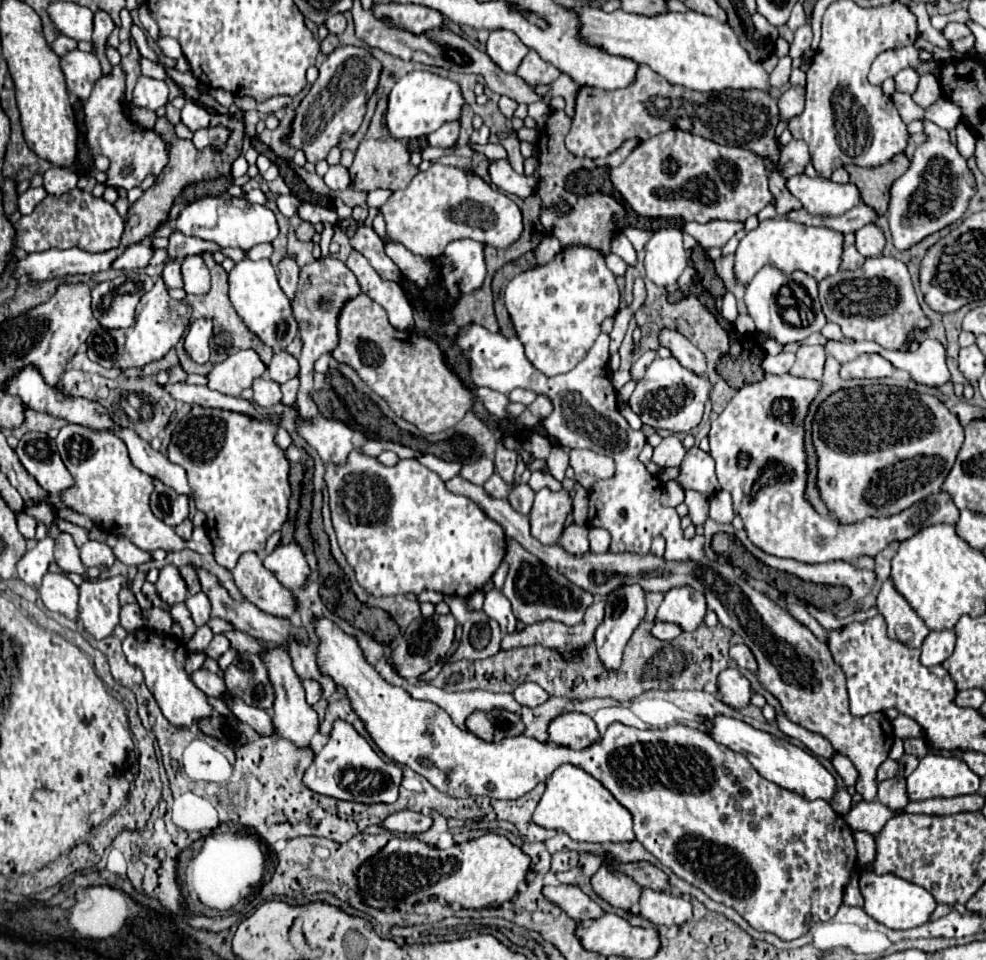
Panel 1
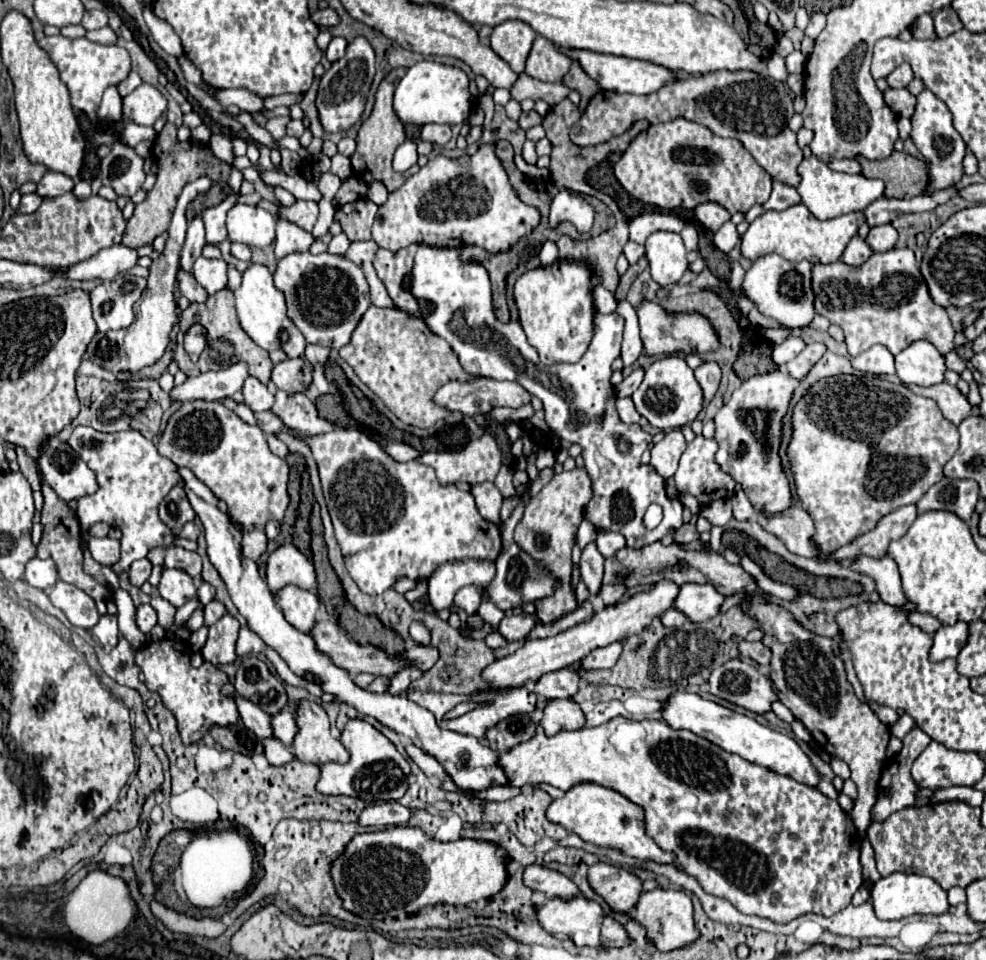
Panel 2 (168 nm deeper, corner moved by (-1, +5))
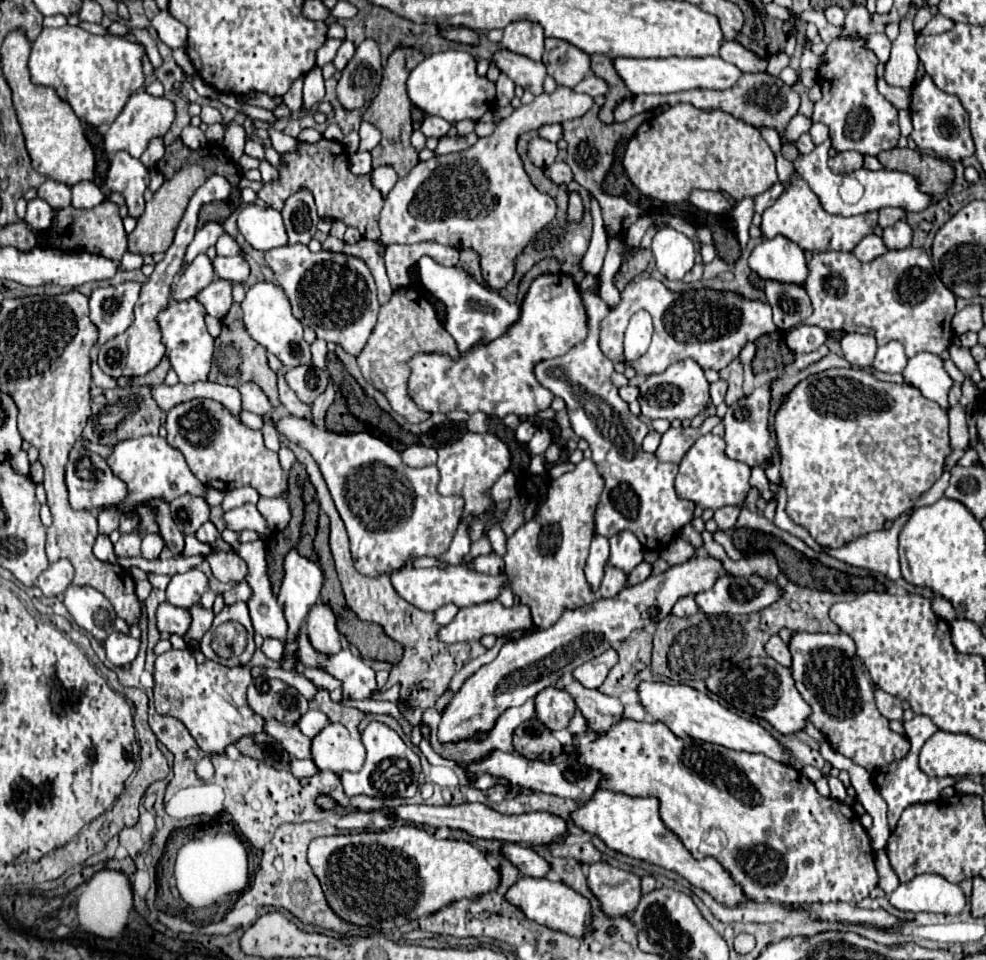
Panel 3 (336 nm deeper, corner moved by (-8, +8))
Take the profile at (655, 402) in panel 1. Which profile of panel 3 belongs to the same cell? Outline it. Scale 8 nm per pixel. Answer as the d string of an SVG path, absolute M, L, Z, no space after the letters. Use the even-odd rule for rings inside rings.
M679 360L671 364L665 372L661 374L651 374L641 386L639 394L639 404L641 404L641 414L645 418L665 418L665 420L693 420L707 404L709 404L709 382L703 374L703 368L691 360Z

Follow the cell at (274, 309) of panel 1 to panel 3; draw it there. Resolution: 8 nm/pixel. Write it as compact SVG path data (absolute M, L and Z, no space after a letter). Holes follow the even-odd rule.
M257 282L247 288L245 300L241 302L243 308L243 322L249 332L249 336L265 346L267 352L279 356L279 360L287 366L299 366L299 364L311 364L311 352L309 344L303 340L303 326L291 312L291 302L285 294L285 290L275 282Z

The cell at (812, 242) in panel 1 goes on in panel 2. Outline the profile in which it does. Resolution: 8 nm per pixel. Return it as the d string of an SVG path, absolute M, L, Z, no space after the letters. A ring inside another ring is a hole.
M796 203L784 211L764 211L760 217L756 217L748 231L742 235L742 255L748 259L758 259L768 253L778 253L788 261L802 261L808 259L812 265L814 263L834 263L842 257L844 247L848 241L858 233L860 225L864 223L864 213L848 213L836 219L820 221L816 219L804 203Z

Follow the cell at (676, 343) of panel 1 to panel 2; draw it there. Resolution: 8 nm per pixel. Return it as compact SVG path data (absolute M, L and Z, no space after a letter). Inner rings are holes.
M704 363L702 367L696 369L696 379L704 391L704 399L710 401L716 391L718 391L718 385L720 385L720 367L716 363Z

